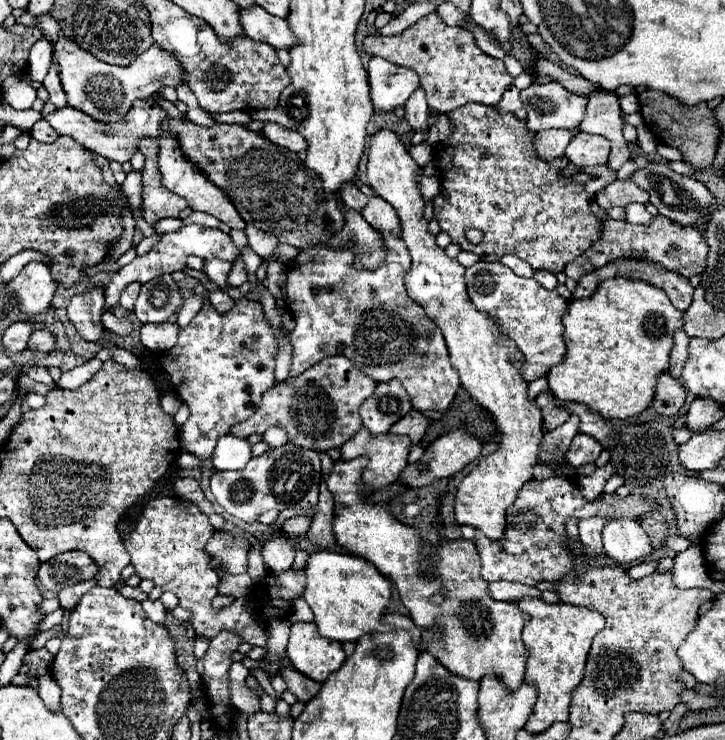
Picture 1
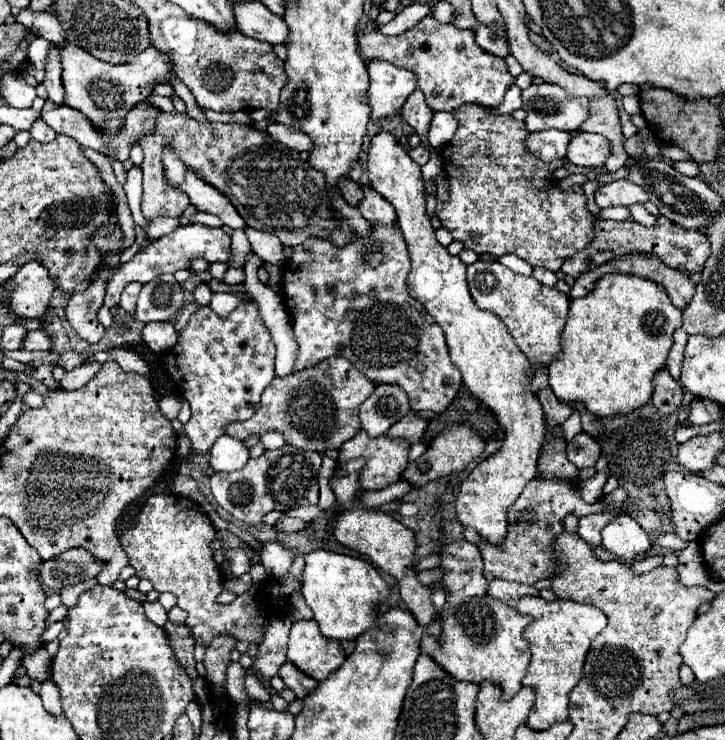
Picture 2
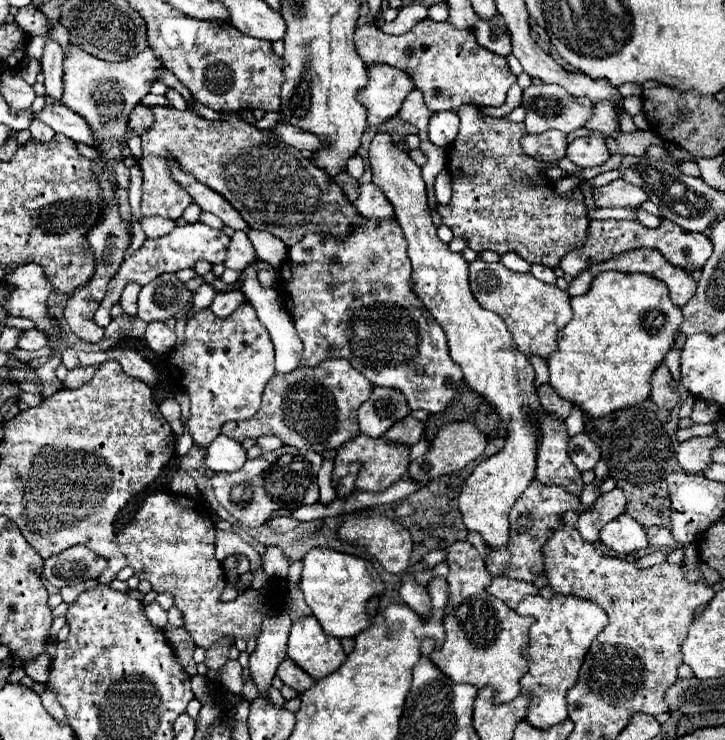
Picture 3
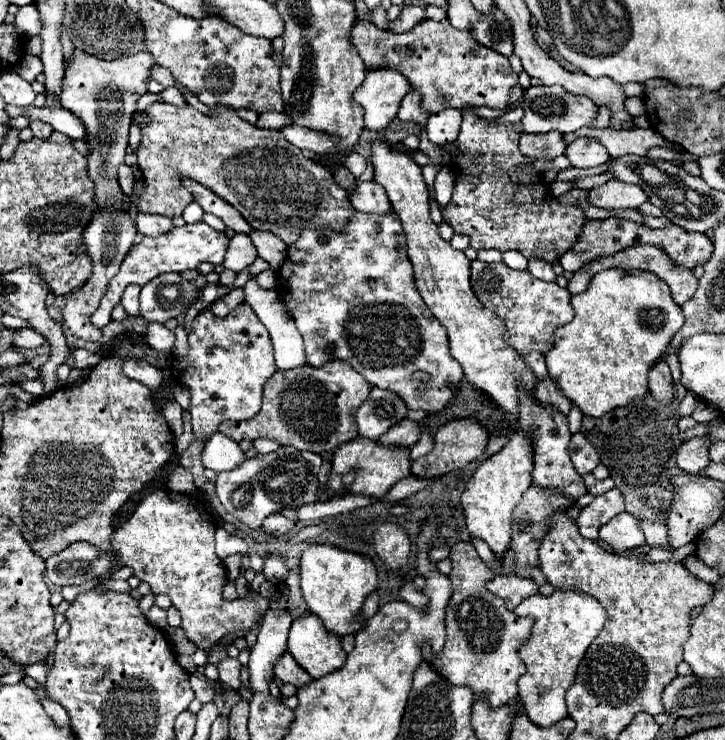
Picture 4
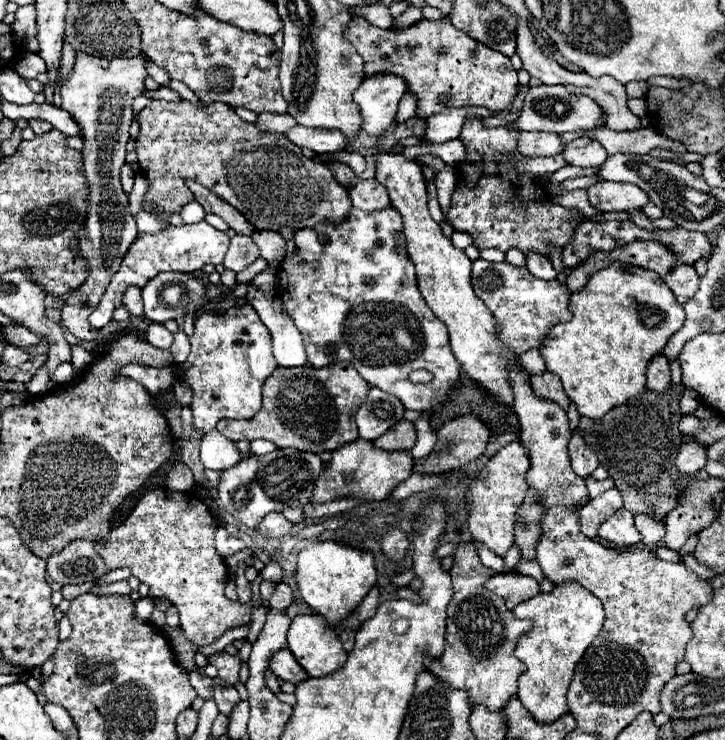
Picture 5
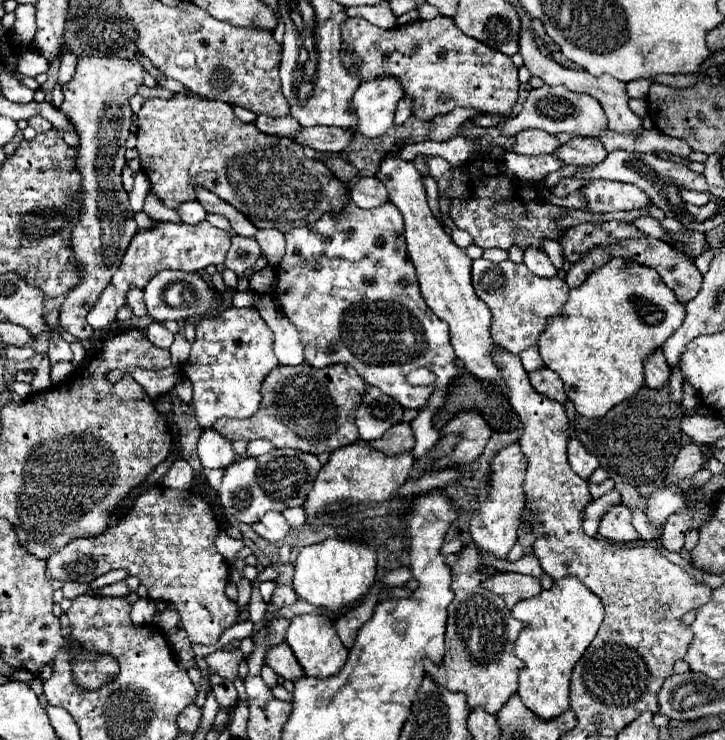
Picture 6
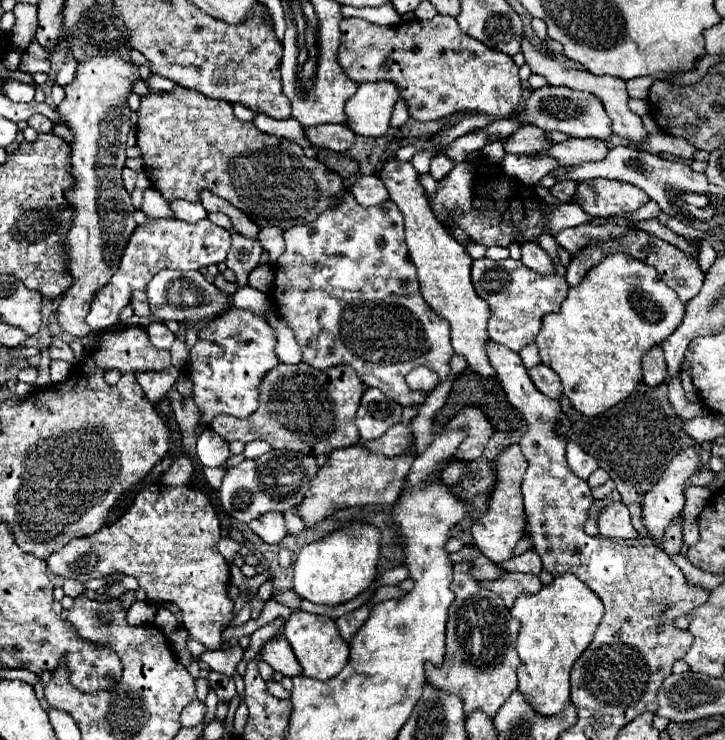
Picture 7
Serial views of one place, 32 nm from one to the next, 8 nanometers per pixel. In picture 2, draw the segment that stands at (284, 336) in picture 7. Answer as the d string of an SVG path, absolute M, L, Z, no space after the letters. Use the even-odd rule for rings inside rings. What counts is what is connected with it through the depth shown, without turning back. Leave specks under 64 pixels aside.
M252 254L244 266L244 290L248 298L258 306L260 318L270 330L270 336L276 344L276 376L286 376L294 370L296 360L296 336L292 332L288 310L284 308L284 298L278 296L272 288L264 286L256 272L262 266L262 260Z

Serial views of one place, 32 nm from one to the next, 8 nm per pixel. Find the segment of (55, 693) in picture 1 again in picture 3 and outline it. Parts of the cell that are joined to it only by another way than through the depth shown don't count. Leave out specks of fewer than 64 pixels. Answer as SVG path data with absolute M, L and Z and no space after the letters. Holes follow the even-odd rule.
M44 688L42 704L44 704L46 712L48 712L52 718L56 718L58 722L66 722L66 712L64 712L64 708L58 704L58 700L56 700L56 696L52 694L50 688Z

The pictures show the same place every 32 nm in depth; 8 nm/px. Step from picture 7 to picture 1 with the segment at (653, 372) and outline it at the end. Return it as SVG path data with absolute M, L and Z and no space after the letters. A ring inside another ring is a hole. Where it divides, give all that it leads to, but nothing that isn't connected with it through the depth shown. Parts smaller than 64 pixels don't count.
M668 372L658 376L656 396L652 400L652 406L660 414L664 414L664 416L678 414L682 410L682 406L684 406L684 398L686 398L686 390L678 380L674 380Z

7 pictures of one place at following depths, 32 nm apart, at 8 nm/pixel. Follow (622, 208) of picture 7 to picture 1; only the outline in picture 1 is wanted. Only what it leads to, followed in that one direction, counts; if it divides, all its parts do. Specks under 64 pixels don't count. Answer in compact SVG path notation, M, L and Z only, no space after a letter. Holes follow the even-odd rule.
M614 180L606 188L602 188L594 198L602 210L608 210L614 206L628 206L632 202L646 204L648 192L638 188L632 180Z

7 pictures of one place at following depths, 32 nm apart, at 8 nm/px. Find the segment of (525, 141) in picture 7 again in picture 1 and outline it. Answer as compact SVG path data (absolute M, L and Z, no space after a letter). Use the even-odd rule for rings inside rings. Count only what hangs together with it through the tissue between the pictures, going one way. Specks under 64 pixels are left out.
M544 130L534 136L532 146L542 160L554 160L564 156L568 142L578 134L576 130Z

